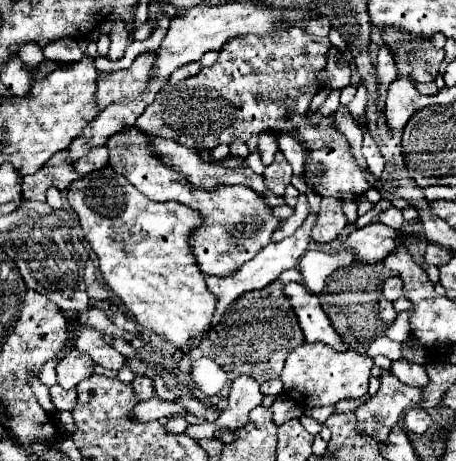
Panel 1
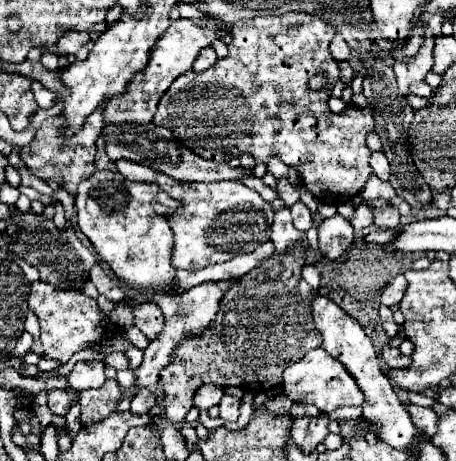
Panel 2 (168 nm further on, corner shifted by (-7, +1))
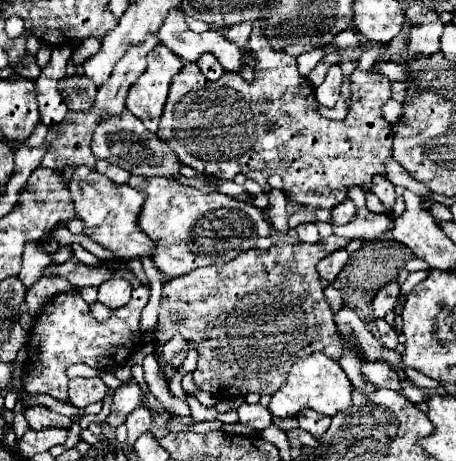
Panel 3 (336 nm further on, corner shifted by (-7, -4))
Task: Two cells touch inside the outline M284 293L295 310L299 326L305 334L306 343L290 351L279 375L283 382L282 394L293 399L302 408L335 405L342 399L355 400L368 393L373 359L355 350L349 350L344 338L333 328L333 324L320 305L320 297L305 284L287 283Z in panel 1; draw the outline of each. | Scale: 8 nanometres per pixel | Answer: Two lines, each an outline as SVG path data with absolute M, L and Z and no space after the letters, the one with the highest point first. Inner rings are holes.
M287 283L284 293L295 310L299 326L305 334L306 342L321 342L333 351L344 352L349 345L333 328L333 324L320 305L320 297L305 284Z
M321 342L309 343L290 351L279 375L283 382L282 394L293 399L302 408L335 405L342 399L355 400L368 393L373 359L355 350L333 351Z

